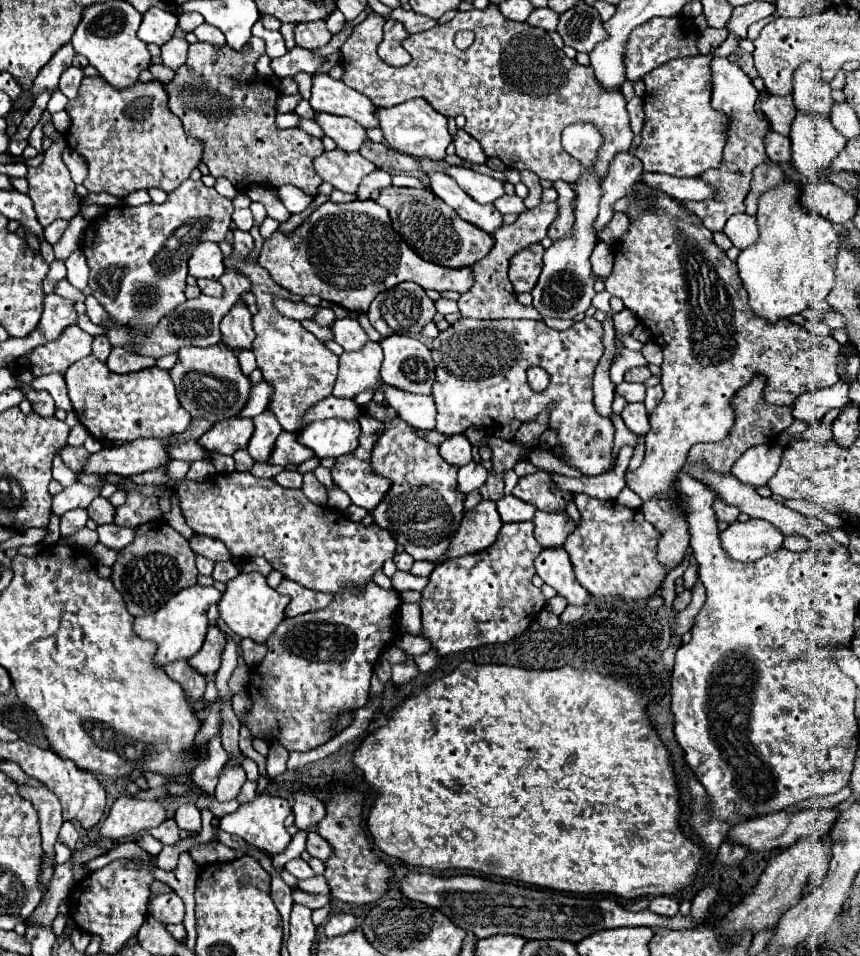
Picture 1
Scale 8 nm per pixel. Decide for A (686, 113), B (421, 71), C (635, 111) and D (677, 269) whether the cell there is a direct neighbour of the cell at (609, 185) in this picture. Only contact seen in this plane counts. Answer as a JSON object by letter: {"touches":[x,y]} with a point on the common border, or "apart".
{"A":{"touches":[639,160]},"B":{"touches":[611,161]},"C":"apart","D":{"touches":[634,185]}}

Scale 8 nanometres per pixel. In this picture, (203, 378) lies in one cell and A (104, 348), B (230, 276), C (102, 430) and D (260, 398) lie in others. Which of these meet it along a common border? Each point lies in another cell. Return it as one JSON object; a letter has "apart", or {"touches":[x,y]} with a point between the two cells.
{"A":"apart","B":{"touches":[197,346]},"C":{"touches":[177,395]},"D":{"touches":[246,402]}}

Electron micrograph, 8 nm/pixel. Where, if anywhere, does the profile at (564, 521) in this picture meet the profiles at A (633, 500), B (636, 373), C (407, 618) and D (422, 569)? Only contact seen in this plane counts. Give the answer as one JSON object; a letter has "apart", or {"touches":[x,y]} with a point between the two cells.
{"A":"apart","B":"apart","C":"apart","D":"apart"}

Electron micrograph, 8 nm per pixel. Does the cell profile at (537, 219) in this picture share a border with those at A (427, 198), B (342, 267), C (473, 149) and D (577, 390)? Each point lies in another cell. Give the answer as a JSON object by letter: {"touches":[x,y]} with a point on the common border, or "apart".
{"A":{"touches":[487,253]},"B":{"touches":[472,281]},"C":"apart","D":{"touches":[502,318]}}

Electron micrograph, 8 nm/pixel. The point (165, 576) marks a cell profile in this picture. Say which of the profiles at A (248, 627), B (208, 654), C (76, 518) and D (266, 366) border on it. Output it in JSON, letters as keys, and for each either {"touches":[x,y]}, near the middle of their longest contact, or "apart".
{"A":"apart","B":"apart","C":"apart","D":"apart"}

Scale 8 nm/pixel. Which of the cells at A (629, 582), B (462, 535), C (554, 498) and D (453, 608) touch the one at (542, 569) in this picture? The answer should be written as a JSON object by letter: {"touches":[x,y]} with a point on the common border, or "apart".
{"A":{"touches":[574,572]},"B":"apart","C":"apart","D":{"touches":[533,561]}}

